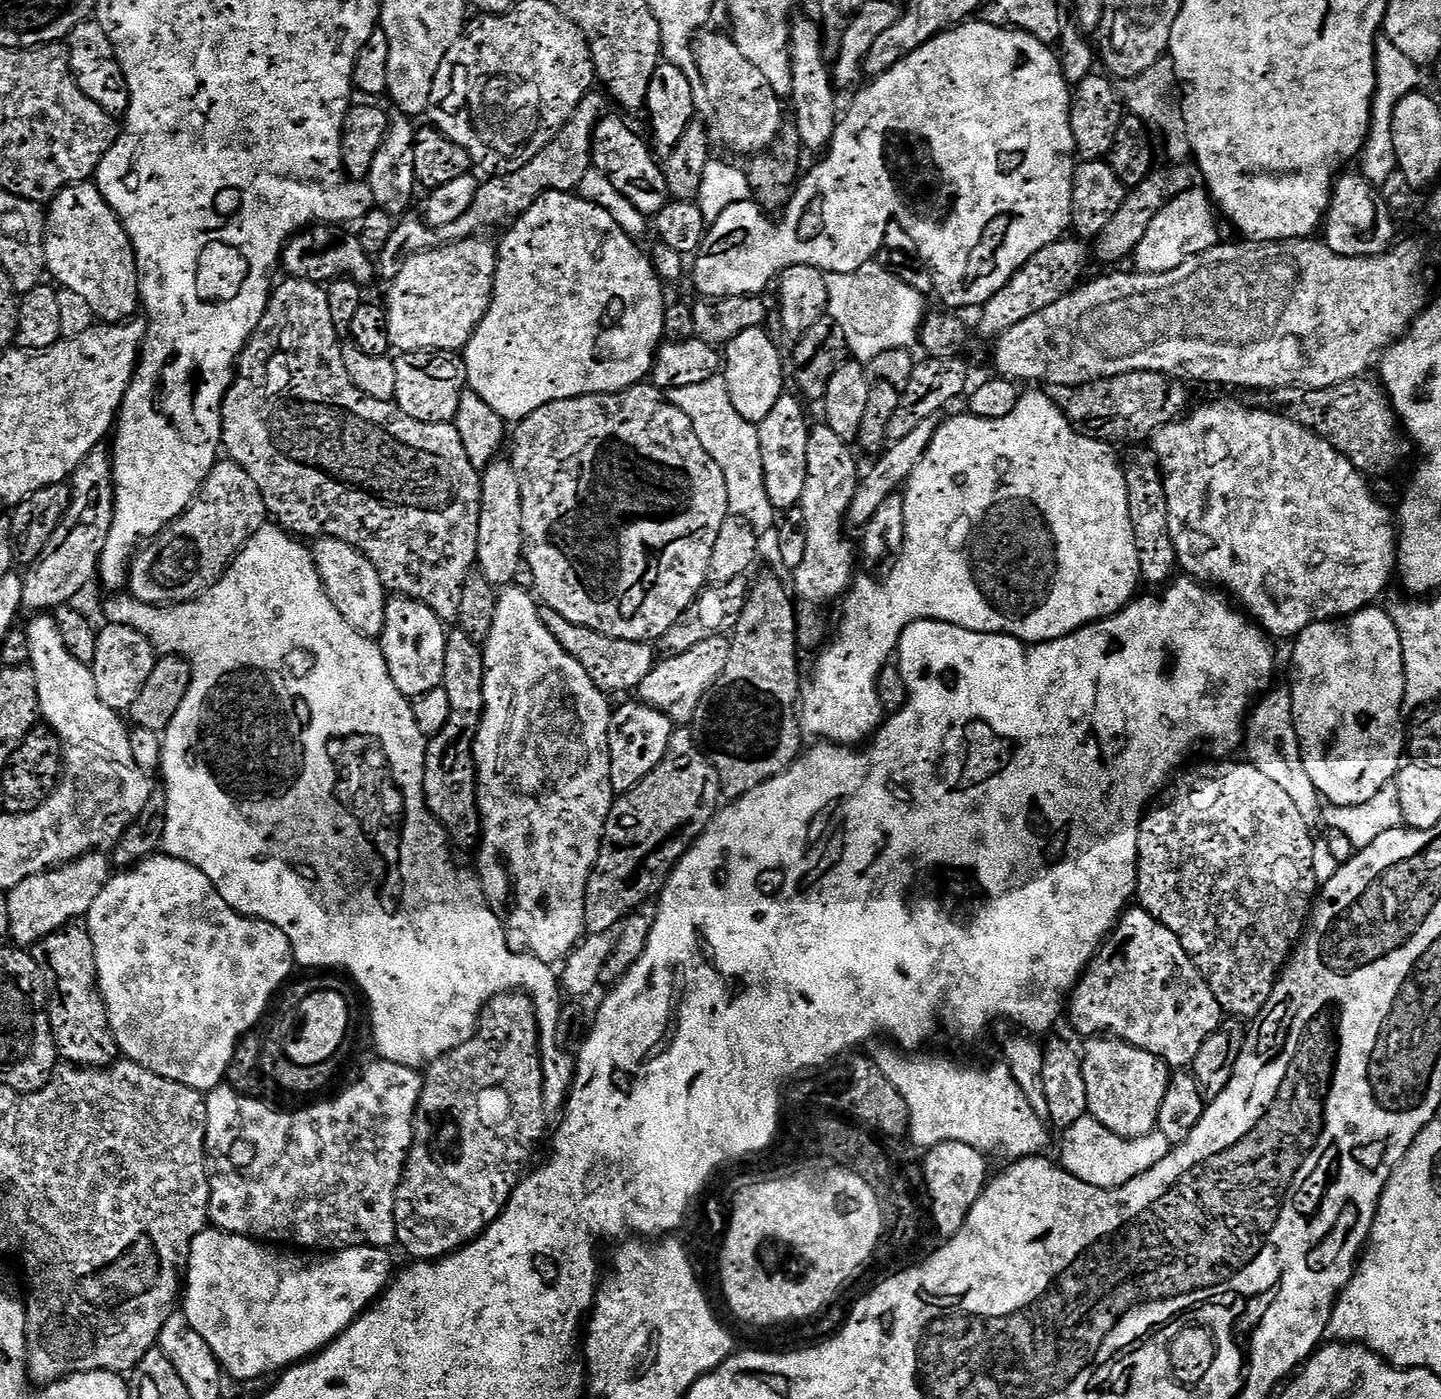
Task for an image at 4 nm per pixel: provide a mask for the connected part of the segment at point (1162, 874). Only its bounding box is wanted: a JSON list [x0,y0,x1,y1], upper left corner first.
[1134,760,1318,1022]

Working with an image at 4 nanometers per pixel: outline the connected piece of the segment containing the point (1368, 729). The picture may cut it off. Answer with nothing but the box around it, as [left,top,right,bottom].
[1290,606,1406,806]

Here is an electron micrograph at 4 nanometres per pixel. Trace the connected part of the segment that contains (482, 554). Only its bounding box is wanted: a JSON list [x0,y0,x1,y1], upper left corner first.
[476,458,522,586]

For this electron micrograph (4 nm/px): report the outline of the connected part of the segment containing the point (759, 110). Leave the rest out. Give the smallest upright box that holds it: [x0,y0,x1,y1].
[692,31,782,158]

